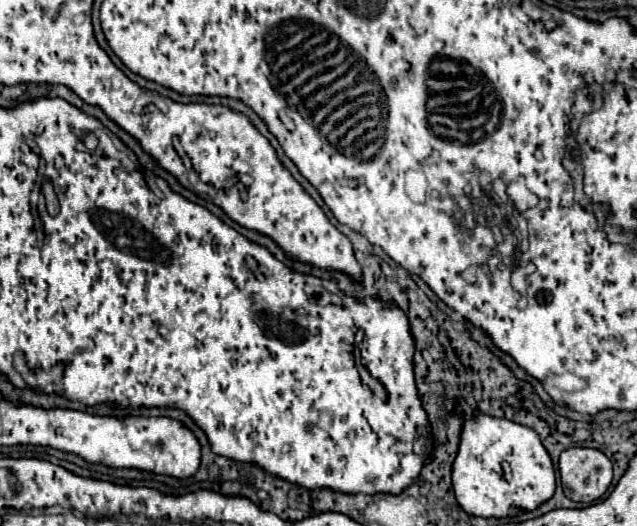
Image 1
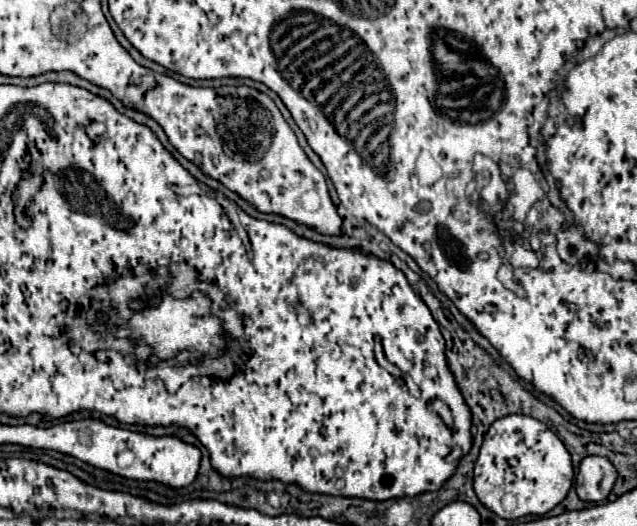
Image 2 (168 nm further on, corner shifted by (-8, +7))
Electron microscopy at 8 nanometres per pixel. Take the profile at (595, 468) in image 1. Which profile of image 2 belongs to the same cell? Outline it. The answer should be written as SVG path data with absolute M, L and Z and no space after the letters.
M587 456L581 460L579 474L575 478L575 490L581 500L601 502L609 496L617 480L617 470L603 456Z

